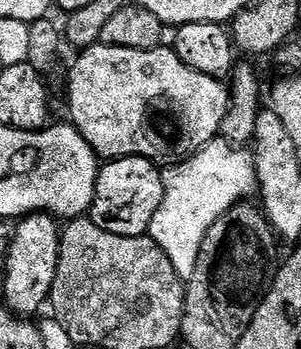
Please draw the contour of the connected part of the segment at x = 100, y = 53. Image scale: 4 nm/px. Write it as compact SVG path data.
M161 45L155 50L134 50L133 48L117 48L116 46L91 46L78 55L79 58L71 66L71 75L67 78L67 106L71 109L69 122L79 130L81 136L92 146L99 160L114 160L116 158L150 158L156 164L171 164L176 160L186 160L204 146L219 138L221 120L225 120L225 112L231 103L230 89L220 79L205 76L205 72L197 72L189 68L175 54L174 49Z

